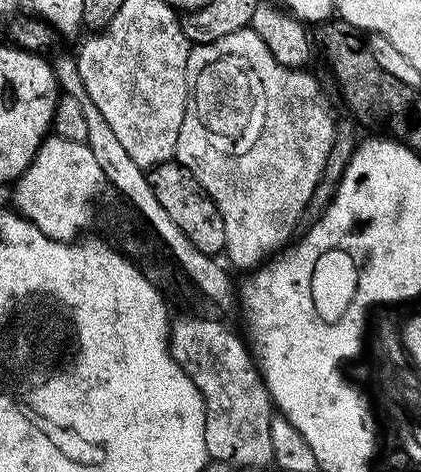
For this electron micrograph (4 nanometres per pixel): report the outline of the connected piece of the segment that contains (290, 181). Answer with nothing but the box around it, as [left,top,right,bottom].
[175,29,336,269]

